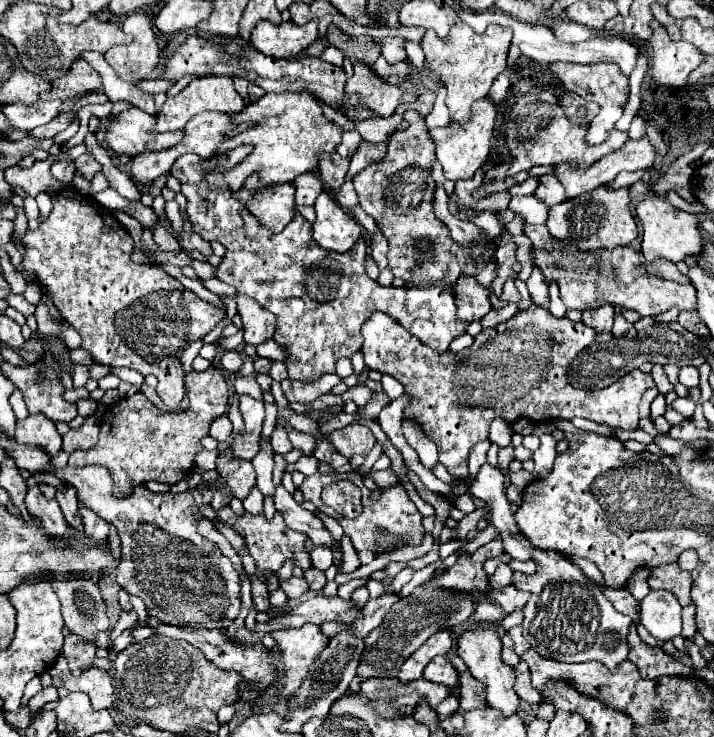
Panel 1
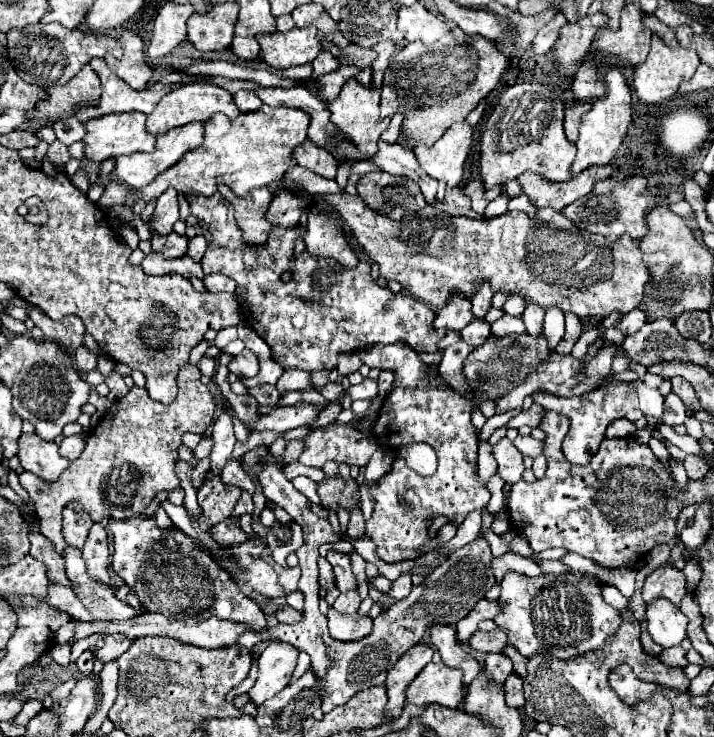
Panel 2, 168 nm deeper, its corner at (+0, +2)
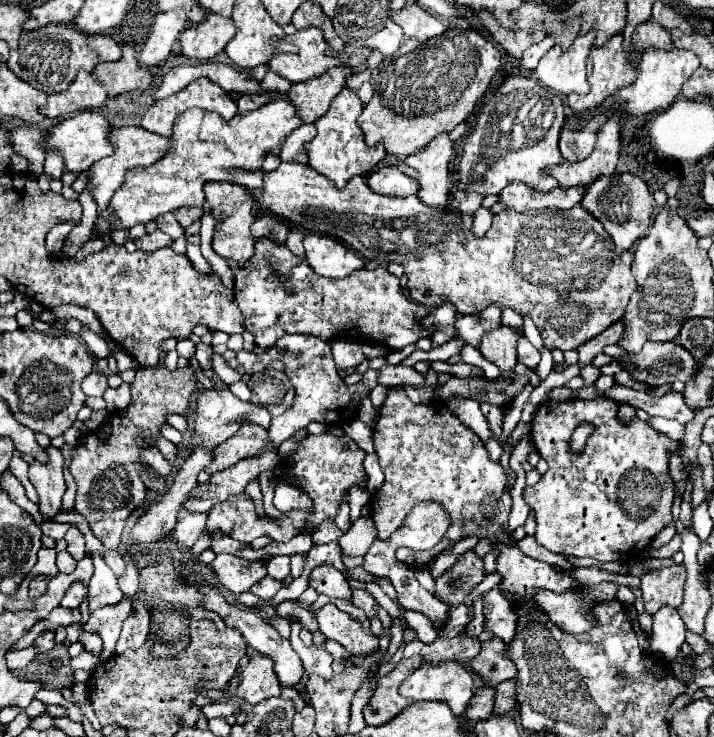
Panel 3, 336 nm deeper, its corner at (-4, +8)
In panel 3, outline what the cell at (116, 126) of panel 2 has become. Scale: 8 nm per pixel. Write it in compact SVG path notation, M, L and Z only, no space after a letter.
M80 112L74 118L66 118L60 124L50 128L50 140L46 144L46 150L60 150L66 158L66 170L82 172L92 166L92 162L98 162L104 156L112 154L112 142L108 138L108 132L112 132L112 126L108 124L108 118L100 112Z

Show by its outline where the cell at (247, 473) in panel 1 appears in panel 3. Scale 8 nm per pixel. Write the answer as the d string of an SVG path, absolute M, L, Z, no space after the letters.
M182 510L178 514L178 522L174 526L172 540L190 548L202 536L202 532L206 528L206 520L208 520L208 512L192 514L188 510Z

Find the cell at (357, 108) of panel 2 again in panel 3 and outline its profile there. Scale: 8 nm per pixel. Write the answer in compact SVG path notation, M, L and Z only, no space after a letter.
M342 88L340 94L332 100L328 112L316 120L318 134L306 144L308 158L310 158L308 164L316 172L328 176L338 188L344 188L352 176L370 174L372 168L380 160L386 158L384 146L368 146L364 142L364 132L360 130L360 126L356 122L356 118L360 116L360 110L364 110L364 104L360 102L360 98L356 98L356 94L352 94L352 90Z

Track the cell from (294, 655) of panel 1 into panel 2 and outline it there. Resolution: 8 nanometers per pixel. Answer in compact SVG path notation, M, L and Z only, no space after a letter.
M274 640L258 658L258 678L248 690L254 704L264 704L264 700L276 696L284 686L288 686L292 672L296 668L298 650L288 642Z

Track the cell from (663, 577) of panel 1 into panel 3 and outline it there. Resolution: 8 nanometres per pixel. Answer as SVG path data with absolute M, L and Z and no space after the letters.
M674 564L670 568L650 570L642 576L642 598L648 614L654 614L660 606L668 604L678 608L684 600L684 580L686 570L682 564Z

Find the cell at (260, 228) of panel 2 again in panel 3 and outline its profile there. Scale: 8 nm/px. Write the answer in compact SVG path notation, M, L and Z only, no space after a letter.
M208 182L208 184L204 184L204 192L206 192L208 208L210 208L212 216L216 218L214 242L212 242L214 252L220 254L222 258L236 260L240 266L246 264L248 258L254 254L256 240L252 238L250 226L254 222L254 216L258 214L256 212L256 202L254 202L250 190L246 186L230 184L230 182Z

